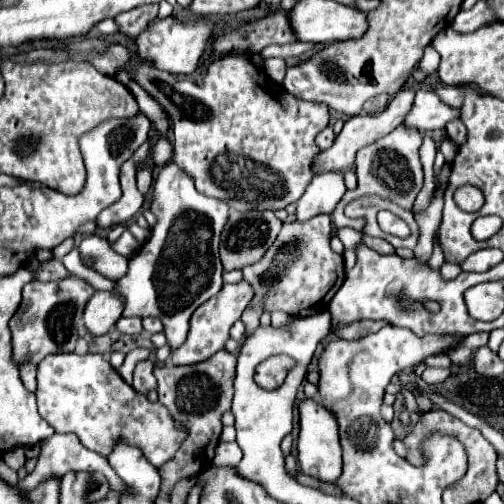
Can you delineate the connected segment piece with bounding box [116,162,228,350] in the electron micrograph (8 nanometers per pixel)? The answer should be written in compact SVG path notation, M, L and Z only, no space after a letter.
M168 162L162 166L162 170L154 182L150 210L158 222L152 228L150 238L130 258L128 274L122 280L118 280L116 290L124 296L124 306L126 306L124 316L160 318L164 324L164 334L168 338L168 344L172 350L176 350L180 344L184 344L184 340L188 336L188 330L190 330L188 322L190 322L192 312L204 300L212 298L222 288L222 264L220 264L220 256L218 256L218 240L220 240L220 232L228 220L228 204L196 192L196 188L192 184L192 176L188 176L174 162Z

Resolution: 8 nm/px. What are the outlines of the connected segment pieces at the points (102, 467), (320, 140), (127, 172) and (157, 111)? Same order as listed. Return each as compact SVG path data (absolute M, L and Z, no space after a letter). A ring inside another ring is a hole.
M54 434L52 438L40 442L40 446L42 446L42 452L40 452L40 456L38 456L38 464L36 464L36 468L34 468L32 474L28 474L24 480L18 482L18 488L20 488L20 490L32 490L32 488L38 486L42 480L46 480L46 478L50 478L50 476L64 476L68 470L98 470L98 472L104 472L104 476L108 478L112 490L114 490L114 492L120 492L120 490L122 490L120 478L114 474L114 470L110 468L108 460L102 458L100 454L90 452L88 448L84 448L84 446L80 444L80 440L78 440L76 434Z
M326 126L318 136L316 136L316 144L320 146L320 150L328 150L334 142L334 130L332 126Z
M147 140L134 152L134 156L128 162L124 162L124 166L120 170L122 198L116 204L112 204L112 206L108 206L106 210L100 212L100 216L96 218L98 228L112 228L112 226L118 226L118 224L126 224L142 208L144 196L136 188L136 168L142 164L142 160L148 156L150 150L151 145Z
M130 82L128 84L128 90L134 94L140 110L154 122L158 134L168 136L170 134L170 124L168 124L168 118L166 118L166 112L162 110L162 106L148 92L144 92L136 82Z

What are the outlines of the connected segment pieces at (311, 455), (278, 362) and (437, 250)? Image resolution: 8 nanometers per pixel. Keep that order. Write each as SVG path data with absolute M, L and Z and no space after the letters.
M302 400L298 404L300 412L300 434L298 434L298 466L304 474L314 476L324 482L334 482L342 474L342 450L338 438L336 416L332 410L324 408L318 400Z
M276 355L260 363L255 372L255 382L263 389L273 390L285 380L294 360L287 355Z
M436 233L434 236L433 253L431 255L430 260L428 261L428 264L430 264L430 267L432 268L440 269L443 263L444 263L444 255L439 245L438 233Z

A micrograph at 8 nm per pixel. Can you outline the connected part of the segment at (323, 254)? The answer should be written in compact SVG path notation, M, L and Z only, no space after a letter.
M320 214L306 222L284 222L280 234L282 236L276 238L276 242L256 264L242 268L244 280L254 290L250 306L262 302L264 312L270 314L276 310L284 310L286 314L298 318L312 316L326 308L326 304L332 300L332 288L336 292L344 282L344 258L330 248L330 216Z

